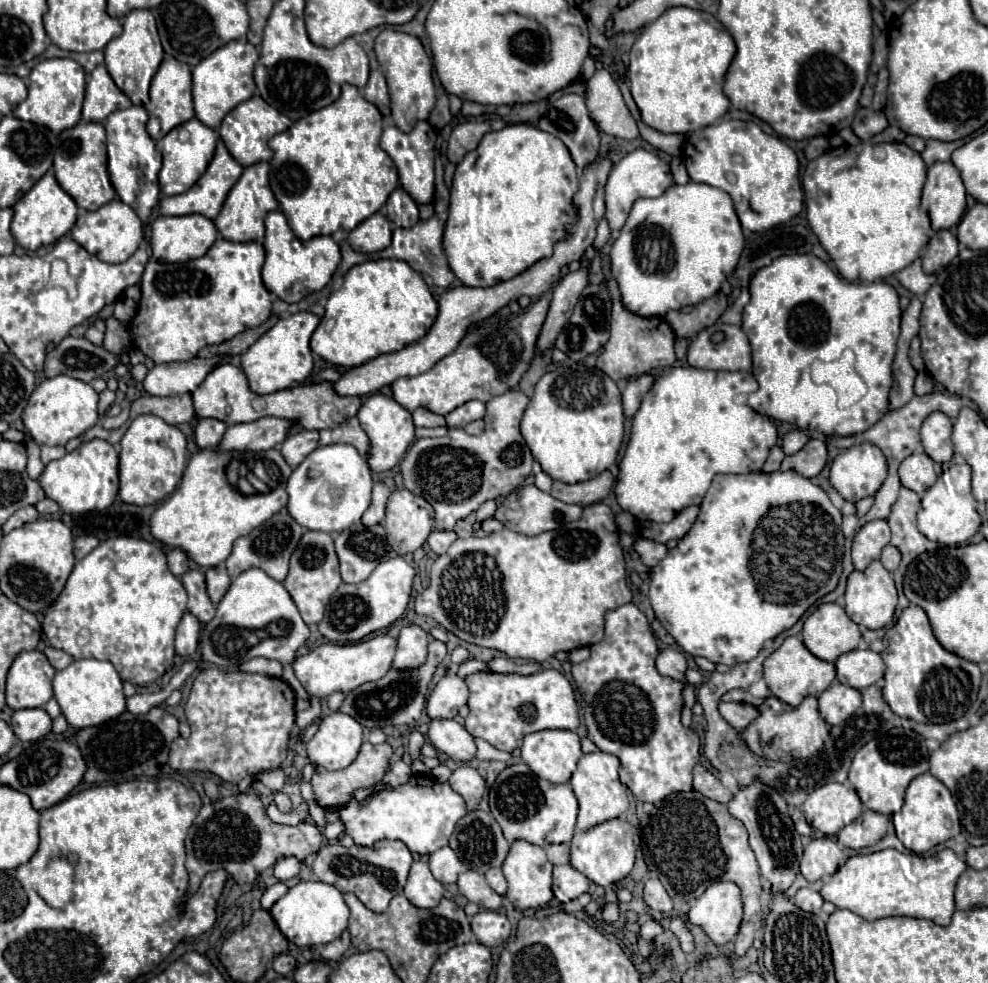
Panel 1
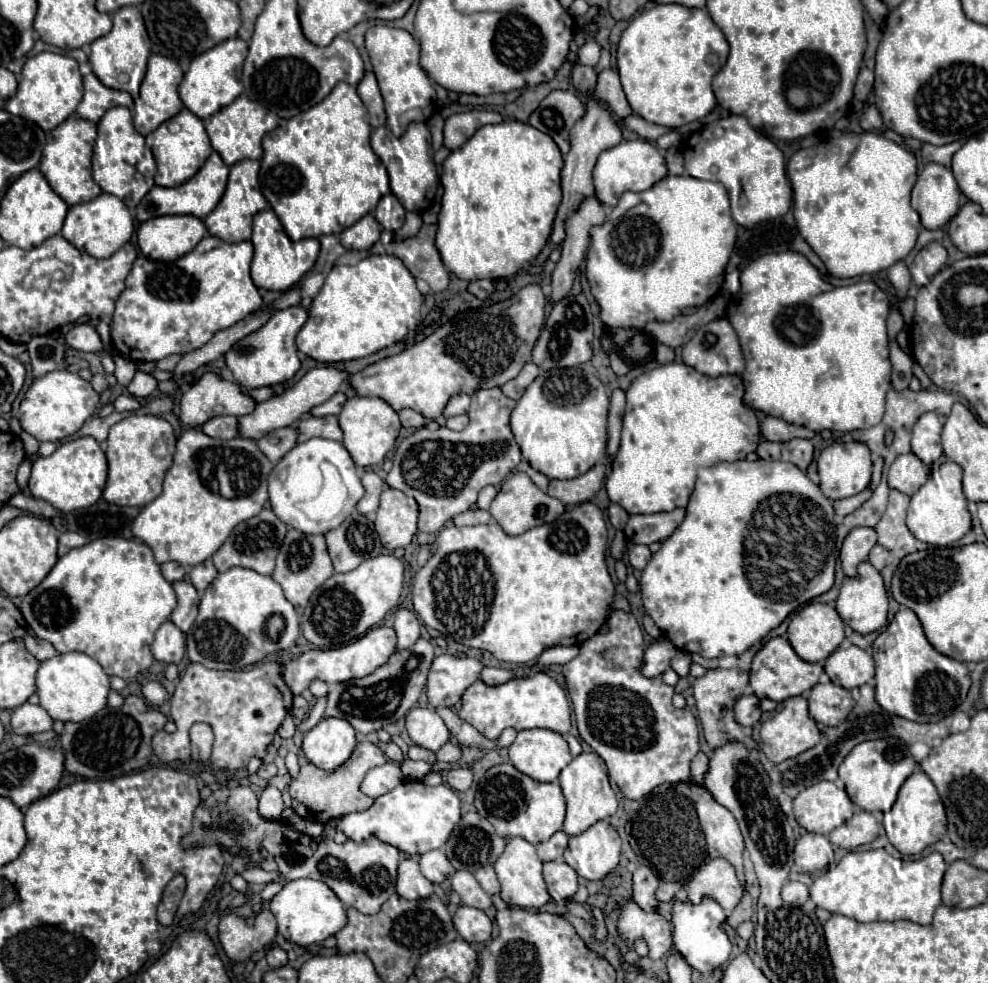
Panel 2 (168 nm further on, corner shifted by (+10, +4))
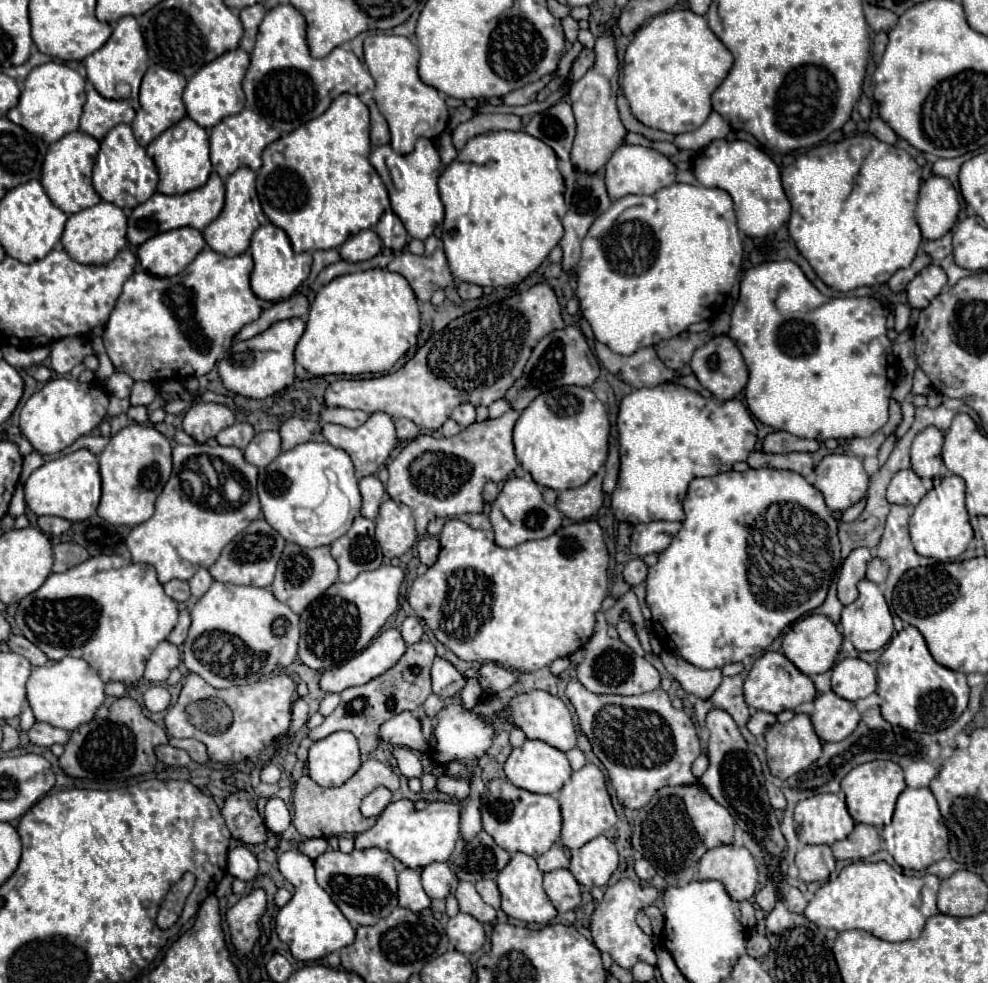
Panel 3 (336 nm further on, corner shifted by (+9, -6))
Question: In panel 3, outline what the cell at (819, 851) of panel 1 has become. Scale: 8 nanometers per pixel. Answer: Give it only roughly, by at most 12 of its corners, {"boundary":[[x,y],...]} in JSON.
{"boundary":[[803,846],[795,864],[803,882],[827,882],[835,870],[829,846]]}

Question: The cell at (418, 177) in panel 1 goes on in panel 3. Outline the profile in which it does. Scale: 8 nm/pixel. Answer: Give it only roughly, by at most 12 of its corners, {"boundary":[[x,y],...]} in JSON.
{"boundary":[[433,140],[411,154],[389,144],[369,160],[409,236],[443,222],[441,160]]}

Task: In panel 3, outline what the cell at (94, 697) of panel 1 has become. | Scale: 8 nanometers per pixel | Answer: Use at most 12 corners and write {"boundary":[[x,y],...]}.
{"boundary":[[69,656],[33,668],[35,718],[67,732],[95,720],[105,684]]}

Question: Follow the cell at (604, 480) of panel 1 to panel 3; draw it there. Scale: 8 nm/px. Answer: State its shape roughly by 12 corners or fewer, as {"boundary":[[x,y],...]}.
{"boundary":[[601,468],[587,484],[559,492],[555,506],[587,520],[603,506]]}

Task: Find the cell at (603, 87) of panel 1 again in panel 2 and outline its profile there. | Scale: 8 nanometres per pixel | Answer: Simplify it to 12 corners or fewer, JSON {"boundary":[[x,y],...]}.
{"boundary":[[638,116],[622,120],[628,130],[654,142],[674,128],[652,124]]}

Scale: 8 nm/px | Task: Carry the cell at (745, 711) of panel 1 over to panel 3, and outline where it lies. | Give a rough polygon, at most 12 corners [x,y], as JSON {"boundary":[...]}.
{"boundary":[[763,710],[751,714],[747,728],[753,736],[765,734],[777,722]]}

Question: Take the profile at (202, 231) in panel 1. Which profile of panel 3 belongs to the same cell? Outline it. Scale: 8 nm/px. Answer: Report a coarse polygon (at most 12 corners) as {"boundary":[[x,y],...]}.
{"boundary":[[195,228],[149,238],[137,256],[155,276],[175,276],[203,250]]}

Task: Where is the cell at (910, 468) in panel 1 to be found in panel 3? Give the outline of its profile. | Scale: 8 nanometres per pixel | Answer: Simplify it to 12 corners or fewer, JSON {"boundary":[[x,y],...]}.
{"boundary":[[911,470],[893,476],[891,504],[915,506],[925,496],[921,478]]}

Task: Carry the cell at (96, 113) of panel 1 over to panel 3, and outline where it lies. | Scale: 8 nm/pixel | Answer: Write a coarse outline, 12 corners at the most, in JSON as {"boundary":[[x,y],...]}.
{"boundary":[[85,84],[81,132],[101,140],[135,118],[127,100],[105,100]]}

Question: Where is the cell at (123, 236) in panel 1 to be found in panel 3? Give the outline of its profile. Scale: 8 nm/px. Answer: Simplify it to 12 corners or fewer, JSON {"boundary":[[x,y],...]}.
{"boundary":[[99,202],[69,216],[61,244],[81,264],[127,246],[127,216]]}

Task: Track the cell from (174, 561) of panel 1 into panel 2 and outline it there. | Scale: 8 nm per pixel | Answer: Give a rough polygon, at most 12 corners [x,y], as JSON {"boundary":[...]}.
{"boundary":[[166,562],[162,574],[168,582],[186,578],[186,570],[178,562]]}

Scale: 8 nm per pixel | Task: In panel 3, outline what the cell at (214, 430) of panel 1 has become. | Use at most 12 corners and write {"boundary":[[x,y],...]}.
{"boundary":[[235,422],[215,436],[221,446],[243,450],[255,430],[249,422]]}

